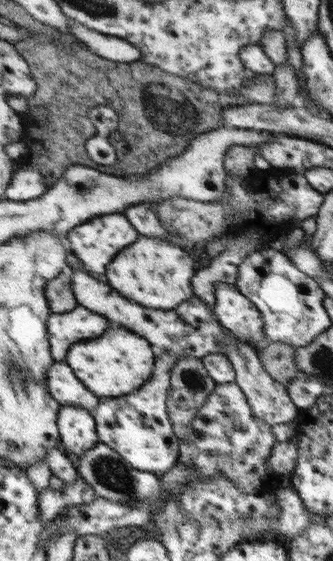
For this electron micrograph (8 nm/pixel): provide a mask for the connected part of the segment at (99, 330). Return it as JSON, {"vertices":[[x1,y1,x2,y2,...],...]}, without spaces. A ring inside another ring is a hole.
{"vertices":[[87,307,73,308,67,313,52,313,49,316,48,331,53,357,57,362,67,361,69,348,83,339,101,337,109,327,109,321,89,311]]}

